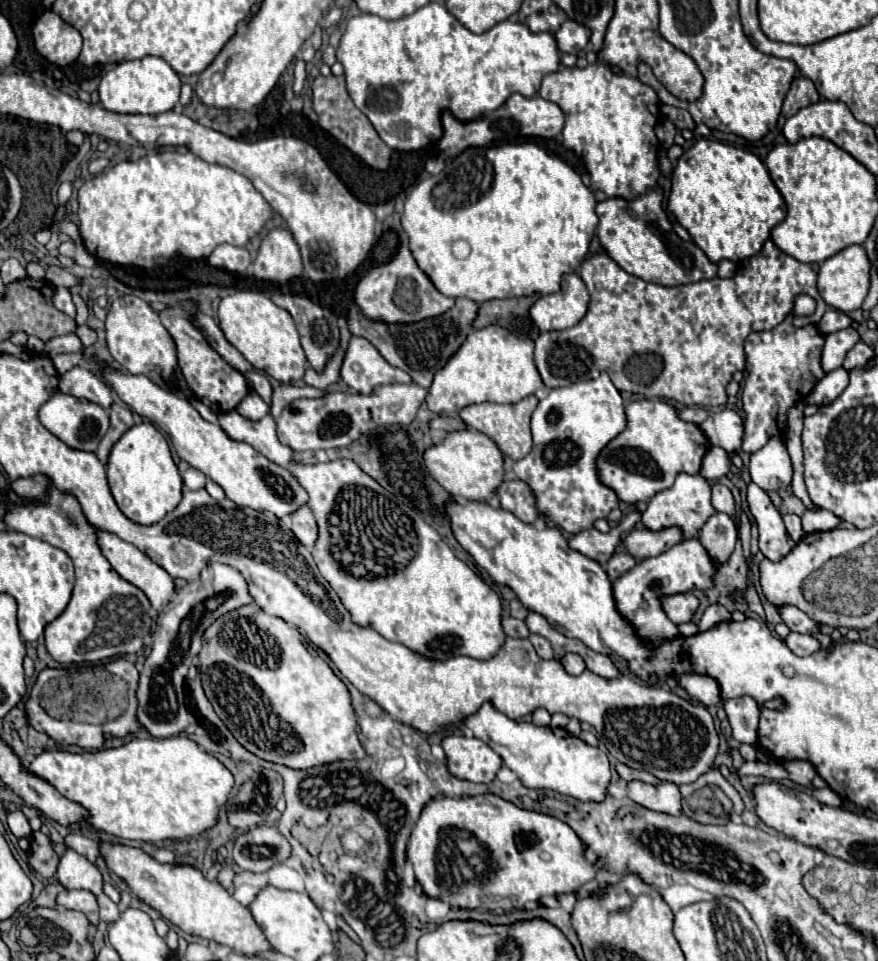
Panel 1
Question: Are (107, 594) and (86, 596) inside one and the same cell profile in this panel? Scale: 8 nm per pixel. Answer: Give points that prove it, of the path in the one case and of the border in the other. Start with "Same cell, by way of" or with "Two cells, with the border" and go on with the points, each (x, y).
Same cell, by way of (97, 598)

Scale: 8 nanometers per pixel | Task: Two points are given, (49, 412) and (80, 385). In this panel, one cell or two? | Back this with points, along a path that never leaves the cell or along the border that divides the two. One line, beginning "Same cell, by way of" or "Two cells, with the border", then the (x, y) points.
Two cells, with the border (58, 390), (66, 393), (66, 395), (97, 403), (108, 411)

